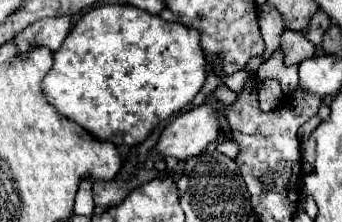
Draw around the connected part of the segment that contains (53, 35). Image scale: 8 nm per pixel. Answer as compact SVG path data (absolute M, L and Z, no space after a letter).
M56 16L56 18L44 18L36 24L30 24L24 32L16 36L18 50L26 52L32 46L46 46L52 52L60 48L60 44L66 40L68 32L72 28L70 16Z

